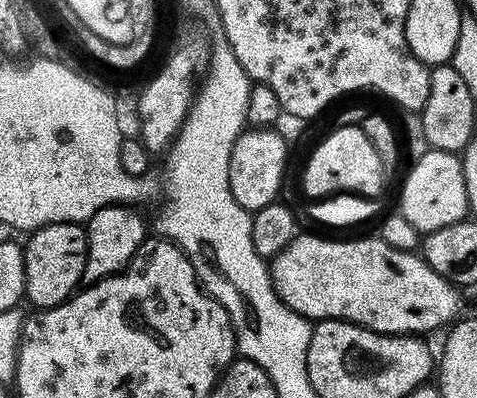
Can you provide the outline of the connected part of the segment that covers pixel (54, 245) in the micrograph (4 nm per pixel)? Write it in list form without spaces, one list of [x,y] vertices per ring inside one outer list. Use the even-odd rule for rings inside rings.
[[[46,224],[42,228],[35,228],[29,233],[30,241],[25,241],[23,247],[24,278],[26,279],[25,299],[31,300],[38,310],[54,308],[58,304],[69,300],[82,284],[82,275],[88,254],[86,229],[82,224]]]

